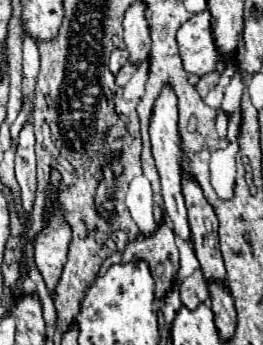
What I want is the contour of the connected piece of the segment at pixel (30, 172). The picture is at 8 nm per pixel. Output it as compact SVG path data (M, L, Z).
M32 121L20 131L20 139L16 145L16 179L22 189L22 205L24 211L32 211L34 193L36 193L36 155L34 155L34 133Z

